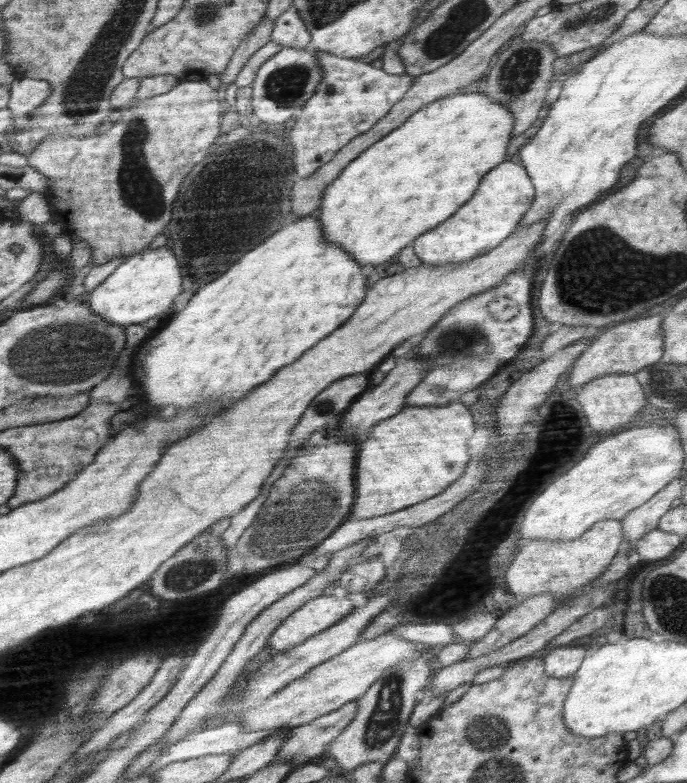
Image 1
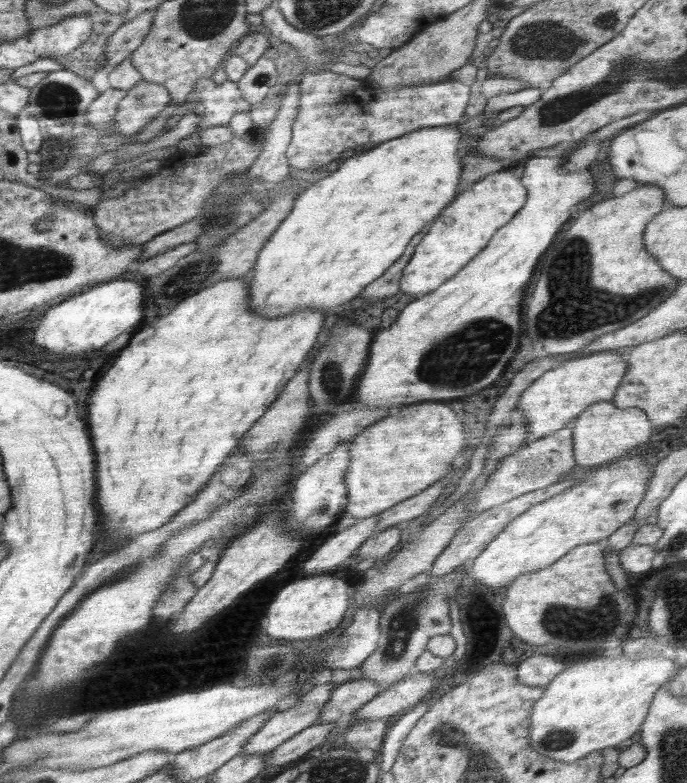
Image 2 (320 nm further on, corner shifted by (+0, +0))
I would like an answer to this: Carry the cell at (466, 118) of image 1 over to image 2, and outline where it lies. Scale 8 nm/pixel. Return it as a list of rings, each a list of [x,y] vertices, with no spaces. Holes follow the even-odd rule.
[[[456,125],[430,126],[413,130],[402,137],[388,140],[368,150],[365,154],[359,153],[357,156],[346,158],[340,162],[339,168],[330,173],[330,175],[319,174],[315,182],[306,190],[302,191],[293,204],[293,210],[286,216],[286,219],[278,225],[278,228],[272,233],[266,244],[263,244],[262,250],[258,253],[256,262],[250,270],[251,277],[251,297],[249,298],[249,307],[259,314],[262,318],[276,318],[286,314],[298,313],[304,308],[324,308],[329,309],[333,306],[344,304],[356,298],[379,276],[384,274],[387,268],[400,258],[400,255],[406,250],[409,240],[422,230],[422,227],[428,226],[439,214],[450,204],[457,196],[459,176],[461,173],[462,154],[460,146],[463,146],[463,139]]]

